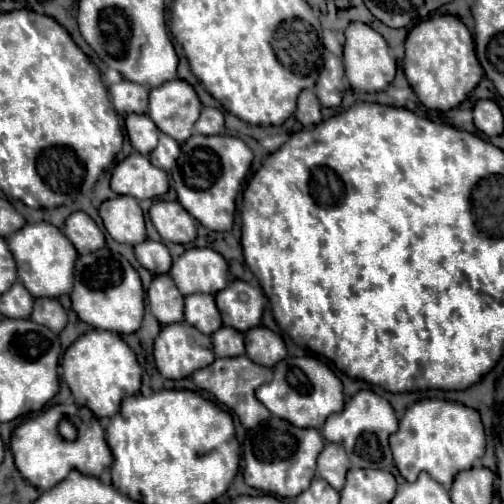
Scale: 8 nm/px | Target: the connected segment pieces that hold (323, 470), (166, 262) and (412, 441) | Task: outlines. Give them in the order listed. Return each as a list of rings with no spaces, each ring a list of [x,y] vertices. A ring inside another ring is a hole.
[[[326,444],[318,456],[316,474],[324,478],[334,490],[340,490],[346,480],[346,472],[350,468],[348,456],[340,444]]]
[[[144,240],[140,244],[134,246],[136,252],[136,260],[154,276],[156,274],[166,274],[172,266],[172,258],[168,248],[162,242],[154,242],[154,240]]]
[[[440,398],[416,400],[406,408],[400,428],[390,438],[394,464],[406,482],[414,482],[418,472],[428,472],[436,482],[450,488],[454,476],[460,470],[468,470],[478,464],[484,454],[484,426],[480,414],[460,402],[448,402]]]

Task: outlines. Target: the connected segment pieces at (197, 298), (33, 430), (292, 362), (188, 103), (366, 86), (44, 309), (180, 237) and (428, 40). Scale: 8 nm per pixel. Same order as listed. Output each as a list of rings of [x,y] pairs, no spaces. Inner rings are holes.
[[[190,294],[184,298],[184,304],[186,304],[184,310],[186,322],[196,326],[200,332],[212,334],[222,326],[220,312],[216,308],[212,294]]]
[[[56,404],[36,416],[26,418],[12,432],[10,446],[12,446],[14,462],[20,474],[26,478],[26,482],[30,482],[40,490],[48,490],[60,480],[64,480],[72,468],[78,468],[82,474],[88,474],[88,476],[100,476],[102,470],[108,468],[108,464],[112,464],[112,452],[104,442],[104,428],[88,408],[78,410],[78,406]],[[80,418],[82,418],[82,424],[80,424]],[[62,420],[68,420],[70,424],[76,426],[74,440],[68,440],[60,434]]]
[[[288,356],[284,362],[274,366],[272,382],[260,386],[256,390],[256,398],[278,418],[284,418],[300,428],[320,428],[330,414],[336,414],[344,408],[342,382],[334,376],[334,372],[312,356],[294,358]]]
[[[168,80],[150,90],[148,116],[156,122],[160,132],[180,144],[192,136],[200,110],[202,102],[186,80]]]
[[[352,22],[346,30],[344,68],[346,68],[346,78],[354,90],[358,90],[358,92],[380,92],[394,80],[396,60],[390,56],[386,40],[376,30],[372,30],[370,26],[366,26],[362,22]]]
[[[36,298],[36,306],[30,320],[48,326],[54,332],[60,332],[66,326],[66,312],[56,298]]]
[[[158,200],[152,204],[148,214],[164,242],[190,244],[196,238],[196,224],[180,202]]]
[[[452,14],[422,20],[408,32],[402,68],[420,102],[434,110],[450,110],[458,106],[482,78],[482,66],[474,52],[472,34]]]

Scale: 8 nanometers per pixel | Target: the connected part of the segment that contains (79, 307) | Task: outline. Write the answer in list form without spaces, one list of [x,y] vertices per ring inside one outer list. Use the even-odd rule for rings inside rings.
[[[106,246],[92,254],[78,256],[70,298],[78,318],[100,330],[132,334],[140,328],[144,318],[144,288],[138,272],[122,254],[112,252]]]

